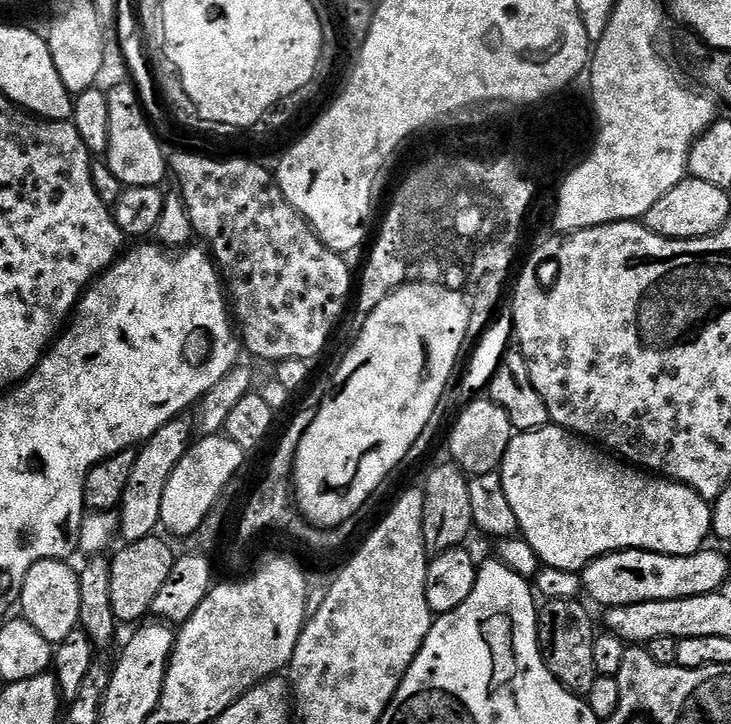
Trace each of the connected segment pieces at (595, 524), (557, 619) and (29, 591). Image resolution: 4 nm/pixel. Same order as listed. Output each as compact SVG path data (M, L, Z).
M549 426L533 432L521 432L513 435L498 473L501 476L502 486L505 488L506 499L510 502L511 509L514 510L519 535L523 536L526 542L530 542L541 565L550 568L579 573L599 556L607 556L609 552L626 552L630 548L638 548L642 552L661 552L667 556L693 556L695 552L699 552L705 547L704 539L712 532L713 505L709 501L703 500L693 488L687 488L686 485L678 484L675 480L657 478L644 470L637 470L635 467L613 458L607 451L593 446L589 441L567 432L565 428Z
M550 600L539 609L540 653L549 670L557 680L577 696L587 697L590 686L594 686L598 675L594 666L594 642L598 635L596 624L588 613L588 608L575 600Z
M43 560L38 562L34 566L30 566L30 574L26 574L24 579L24 585L20 591L20 598L18 601L18 608L21 608L23 619L30 622L30 626L34 626L34 630L38 630L38 634L42 634L42 638L46 638L54 646L60 645L66 638L70 638L72 632L77 631L80 628L80 611L82 610L82 590L80 589L80 577L78 575L77 569L74 567L71 568L71 563L62 561L62 560Z

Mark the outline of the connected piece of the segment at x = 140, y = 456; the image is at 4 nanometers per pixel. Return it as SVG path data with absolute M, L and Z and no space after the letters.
M176 417L166 426L162 426L144 442L137 451L133 473L123 496L123 502L119 507L118 530L126 538L127 543L136 543L153 535L161 525L162 497L170 476L177 468L178 462L185 456L192 444L192 437L188 432L190 426L185 417Z

